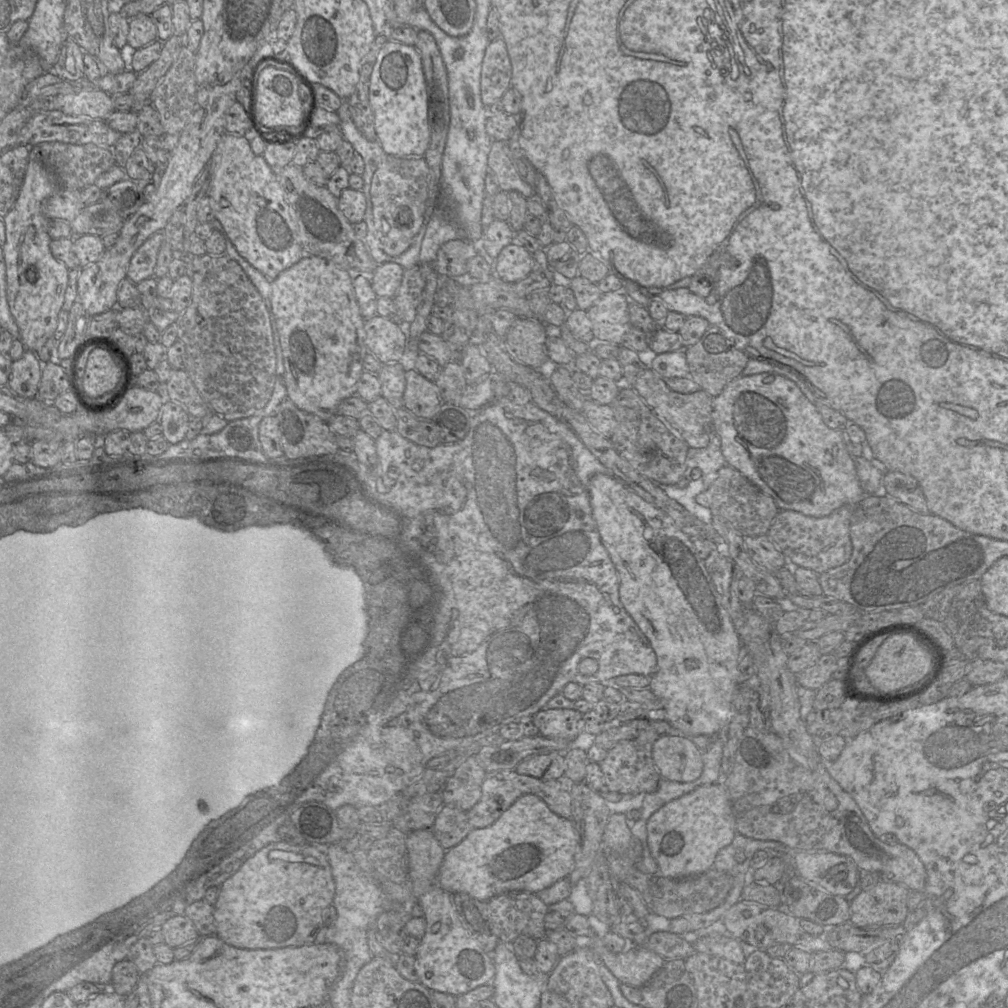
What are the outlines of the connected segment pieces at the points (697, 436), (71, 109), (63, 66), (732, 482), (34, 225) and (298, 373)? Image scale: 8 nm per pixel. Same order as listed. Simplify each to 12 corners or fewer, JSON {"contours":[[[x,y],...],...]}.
{"contours":[[[645,368],[633,383],[690,449],[713,437],[713,399],[671,390]],[[81,90],[49,99],[48,109],[96,120],[114,111],[111,95]],[[65,39],[48,72],[67,81],[84,78],[83,50]],[[723,466],[695,497],[743,536],[768,533],[779,509]],[[30,157],[2,218],[6,297],[26,349],[57,327],[69,269],[43,202],[58,187]],[[349,273],[271,280],[287,397],[327,422],[367,352]]]}

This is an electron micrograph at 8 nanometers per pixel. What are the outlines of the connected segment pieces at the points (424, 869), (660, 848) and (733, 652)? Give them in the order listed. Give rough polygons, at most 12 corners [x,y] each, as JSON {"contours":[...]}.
{"contours":[[[406,835],[408,879],[424,911],[420,983],[453,996],[492,982],[491,957],[438,882],[446,850]],[[718,782],[647,822],[659,874],[712,869],[736,833]],[[612,474],[588,492],[649,688],[717,736],[745,650],[704,561]]]}

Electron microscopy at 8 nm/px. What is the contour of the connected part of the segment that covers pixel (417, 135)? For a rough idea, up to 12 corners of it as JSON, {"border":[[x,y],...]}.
{"border":[[387,41],[369,82],[387,155],[423,157],[430,144],[422,59]]}

